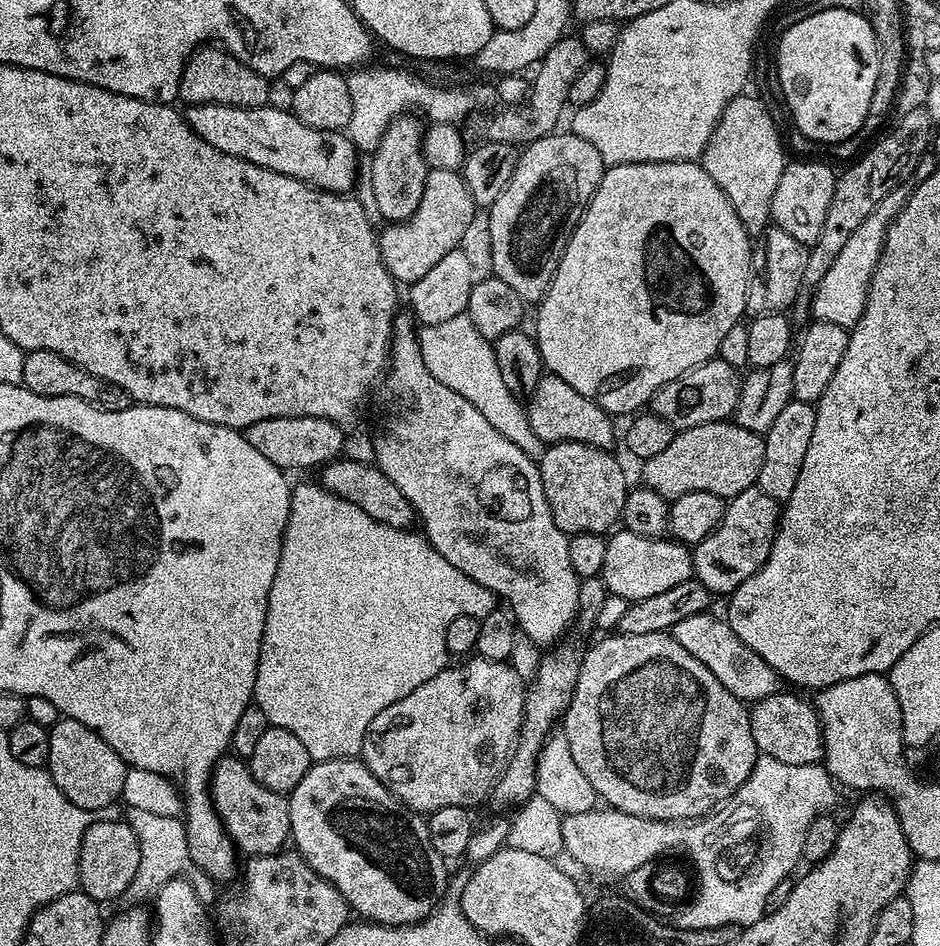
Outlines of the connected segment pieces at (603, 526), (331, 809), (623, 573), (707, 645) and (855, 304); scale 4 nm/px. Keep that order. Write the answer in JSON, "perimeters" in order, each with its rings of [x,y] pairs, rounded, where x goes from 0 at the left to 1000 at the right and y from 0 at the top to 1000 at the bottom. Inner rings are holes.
{"perimeters":[[[[598,467],[597,469],[585,469],[580,473],[579,479],[572,484],[572,494],[574,496],[574,504],[577,505],[577,518],[581,522],[581,531],[585,535],[585,543],[589,548],[589,552],[594,552],[594,556],[602,563],[611,562],[637,562],[639,564],[646,563],[652,557],[651,553],[659,551],[664,544],[664,532],[670,519],[670,511],[664,504],[664,495],[657,487],[651,483],[652,479],[646,474],[633,474],[627,469],[619,467]]],[[[367,801],[365,803],[341,803],[333,807],[332,811],[329,812],[321,822],[321,827],[317,827],[317,831],[311,833],[306,841],[306,851],[309,852],[309,873],[311,874],[309,888],[313,893],[314,900],[319,902],[319,906],[339,926],[347,928],[347,932],[351,932],[357,938],[360,945],[364,945],[364,949],[368,949],[371,961],[378,967],[379,964],[383,967],[380,969],[397,977],[443,977],[460,967],[469,951],[471,951],[472,944],[478,942],[478,914],[468,906],[466,899],[462,899],[462,894],[457,890],[454,866],[450,862],[444,860],[422,849],[409,829],[402,827],[402,822],[398,822],[398,818],[387,809],[386,802]]],[[[667,560],[659,561],[652,561],[646,568],[645,590],[640,593],[637,607],[637,612],[643,613],[650,629],[661,630],[671,636],[693,632],[696,628],[705,628],[706,625],[713,624],[713,619],[721,619],[721,615],[737,612],[736,585],[733,576],[714,569],[684,567]]],[[[756,646],[734,649],[734,653],[726,653],[726,658],[716,662],[713,670],[721,683],[726,683],[726,687],[734,687],[734,691],[738,691],[738,696],[743,696],[743,700],[747,700],[747,704],[751,704],[751,708],[755,708],[755,712],[760,712],[760,717],[781,734],[781,738],[803,742],[818,732],[831,730],[832,720],[828,711],[814,698],[806,696],[806,691],[802,691],[785,670],[781,670],[773,654],[766,652],[765,655],[757,650]]],[[[962,197],[952,199],[947,205],[943,205],[943,209],[934,214],[926,230],[921,230],[921,235],[917,235],[917,239],[913,239],[913,243],[909,243],[904,252],[900,252],[900,260],[896,260],[891,273],[887,273],[883,285],[879,285],[874,298],[870,298],[867,309],[864,310],[862,331],[864,338],[887,340],[887,345],[896,345],[905,349],[913,340],[913,336],[917,336],[917,328],[921,323],[923,314],[923,299],[928,296],[932,278],[935,277],[940,263],[945,240],[965,214],[966,205],[967,200]]]]}

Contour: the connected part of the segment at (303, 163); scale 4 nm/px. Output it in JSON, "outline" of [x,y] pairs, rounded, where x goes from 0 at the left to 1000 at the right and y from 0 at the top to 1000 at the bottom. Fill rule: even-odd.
{"outline":[[[205,110],[199,115],[198,126],[215,146],[232,159],[261,171],[270,171],[283,180],[317,188],[344,203],[370,205],[379,190],[381,160],[365,138],[338,137],[322,131],[310,117],[279,114],[250,114],[239,110]]]}

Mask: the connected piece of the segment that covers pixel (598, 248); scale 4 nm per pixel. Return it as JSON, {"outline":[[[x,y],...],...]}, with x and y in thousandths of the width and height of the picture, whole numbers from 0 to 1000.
{"outline":[[[722,169],[650,174],[644,181],[636,201],[630,206],[630,211],[619,226],[615,239],[610,243],[607,252],[602,256],[602,264],[594,277],[594,285],[569,327],[571,330],[568,354],[580,390],[586,396],[598,400],[602,408],[611,408],[615,416],[628,421],[652,441],[667,441],[669,438],[680,437],[701,410],[709,408],[709,404],[717,404],[717,400],[759,379],[766,371],[768,357],[782,342],[793,337],[794,307],[800,289],[801,265],[801,251],[796,248],[794,239],[789,239],[789,230],[785,230],[781,218],[777,218],[777,209],[768,205],[764,192],[760,192],[760,188],[751,184],[744,171]]]}

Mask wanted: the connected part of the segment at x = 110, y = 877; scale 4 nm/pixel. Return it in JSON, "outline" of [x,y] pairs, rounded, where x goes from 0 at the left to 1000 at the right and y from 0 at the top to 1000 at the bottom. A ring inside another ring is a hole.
{"outline":[[[99,866],[98,872],[87,886],[87,899],[83,907],[84,942],[90,943],[103,953],[127,952],[130,943],[143,930],[147,921],[147,911],[147,886],[144,885],[143,877],[136,872],[135,866]]]}

